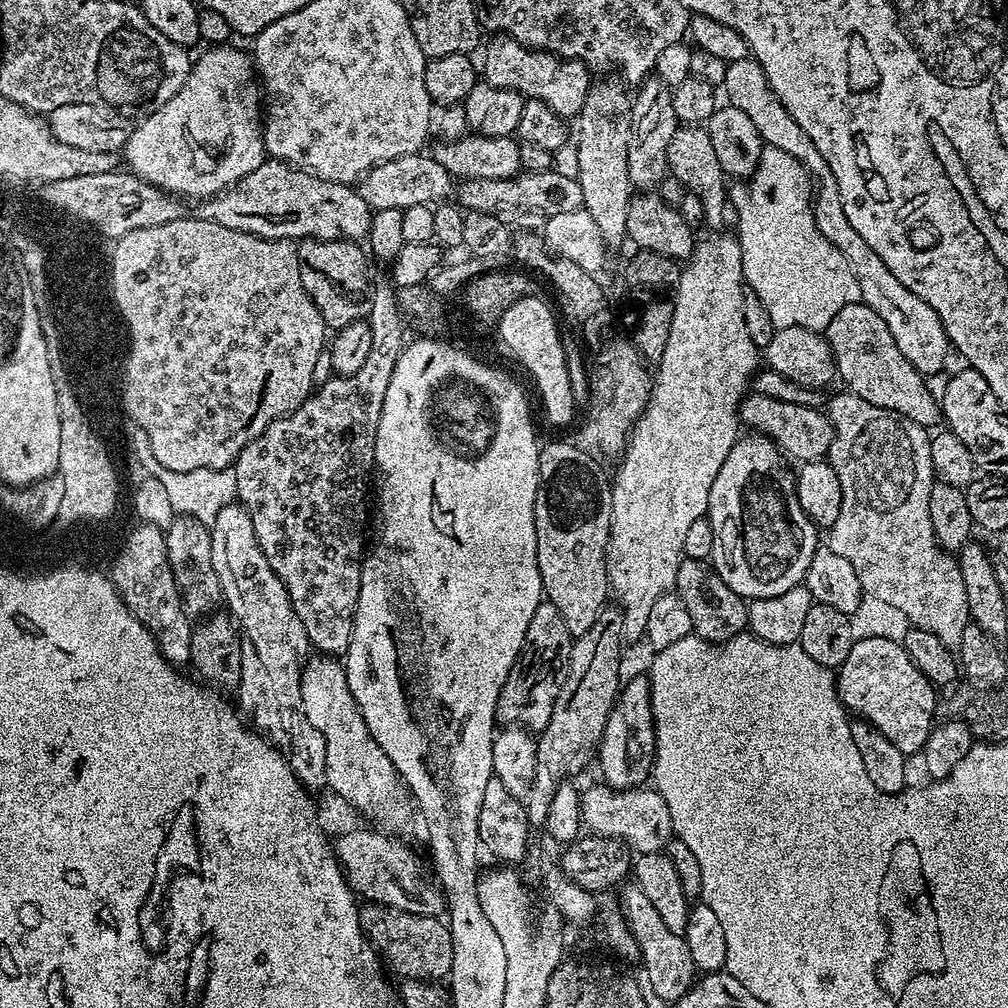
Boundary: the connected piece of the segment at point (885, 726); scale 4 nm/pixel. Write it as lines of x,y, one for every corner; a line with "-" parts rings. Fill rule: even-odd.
862,638
855,641
850,654
846,654
846,662
842,662
835,673
835,678
836,694
849,713
874,725
905,754
919,753
923,749
937,719
938,692
926,674
914,666
901,641
890,638

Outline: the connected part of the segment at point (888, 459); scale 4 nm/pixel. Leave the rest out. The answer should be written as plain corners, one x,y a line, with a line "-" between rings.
844,390
841,393
833,400
831,397
826,404
826,415
834,429
826,459
842,486
842,508
838,510
838,522
827,529
826,547
834,550
834,554
842,554
842,558
854,566
854,574
858,574
864,593
890,602
906,614
912,626
935,634
938,642
947,648
959,649
962,630
966,630
970,622
966,585
962,582
957,559
937,544
934,526
930,526
934,473
929,429
910,422
910,418
897,412
870,406
870,402
852,392

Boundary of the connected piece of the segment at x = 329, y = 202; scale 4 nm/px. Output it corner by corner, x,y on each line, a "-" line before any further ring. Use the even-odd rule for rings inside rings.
265,159
258,170
250,170
230,188
217,196
199,201
195,219
218,222
230,230
261,236
267,240
363,241
372,222
373,209
360,197
353,185
323,180
307,170
292,167
283,160

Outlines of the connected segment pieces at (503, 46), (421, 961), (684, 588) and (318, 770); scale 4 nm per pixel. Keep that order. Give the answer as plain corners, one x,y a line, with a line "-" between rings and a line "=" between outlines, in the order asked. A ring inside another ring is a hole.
496,34
491,37
492,41
483,49
484,68
482,64
482,80
485,84
514,90
529,100
541,100
550,106
562,118
575,118
582,110
582,102
586,98
589,88
594,83
593,73
580,60
566,60
562,56
555,56
552,52
542,52
538,48
527,48
522,42
518,42
513,36
=
369,903
360,908
364,935
372,941
373,948
386,961
387,967
391,971
393,968
404,980
440,982
451,973
454,958
452,935
447,923
440,920
419,916
416,910
386,908
383,904
=
681,559
674,591
690,614
693,633
703,640
723,642
741,635
748,628
748,604
744,597
734,594
734,590
722,582
708,560
=
233,502
222,506
210,522
210,531
210,558
214,558
220,595
223,603
228,603
227,611
238,625
241,639
239,711
247,717
251,727
284,756
305,789
323,789
326,748
322,734
310,726
302,706
300,673
310,652
306,626
302,626
298,614
294,614
286,586
282,586
278,574
270,570
266,554
262,554
262,546
258,546
254,522
250,522
250,514
243,504

